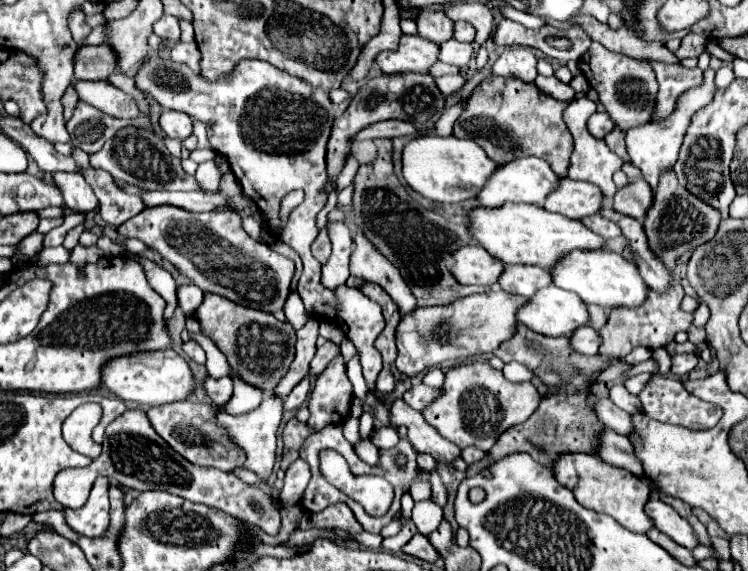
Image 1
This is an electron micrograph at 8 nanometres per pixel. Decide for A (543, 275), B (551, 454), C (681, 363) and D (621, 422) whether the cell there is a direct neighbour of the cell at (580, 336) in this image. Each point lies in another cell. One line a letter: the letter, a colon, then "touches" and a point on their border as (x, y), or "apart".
A: apart
B: touches (580, 351)
C: apart
D: apart

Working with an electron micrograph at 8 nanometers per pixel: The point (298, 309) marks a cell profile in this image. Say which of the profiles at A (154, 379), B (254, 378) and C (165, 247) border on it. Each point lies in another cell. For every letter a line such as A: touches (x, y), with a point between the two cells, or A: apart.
A: apart
B: touches (292, 325)
C: touches (286, 299)

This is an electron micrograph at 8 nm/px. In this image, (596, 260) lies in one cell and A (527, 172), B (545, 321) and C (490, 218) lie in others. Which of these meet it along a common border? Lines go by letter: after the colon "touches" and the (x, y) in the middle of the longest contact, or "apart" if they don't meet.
A: apart
B: touches (570, 291)
C: touches (575, 250)

